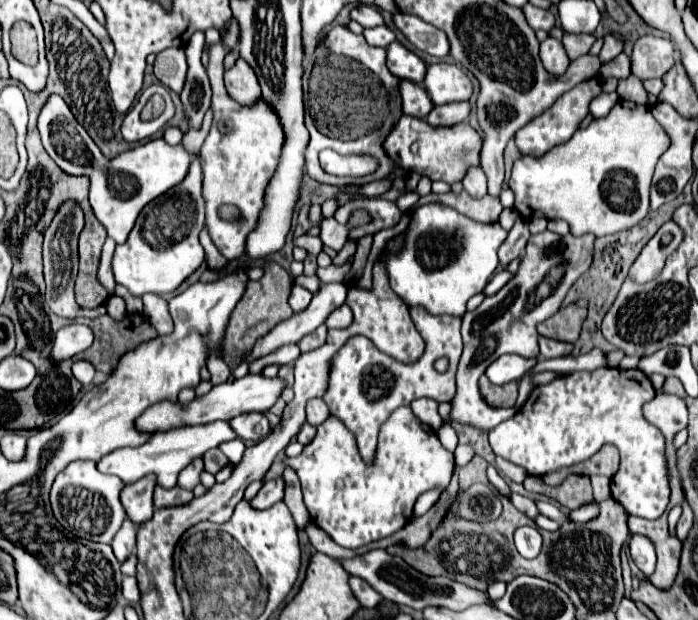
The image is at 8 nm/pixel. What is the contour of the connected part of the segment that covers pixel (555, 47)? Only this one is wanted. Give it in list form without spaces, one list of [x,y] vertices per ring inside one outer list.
[[[548,36],[542,44],[540,44],[540,58],[542,58],[542,64],[548,72],[552,72],[554,76],[560,76],[566,72],[570,60],[564,52],[564,46],[562,42],[558,42],[556,38]]]

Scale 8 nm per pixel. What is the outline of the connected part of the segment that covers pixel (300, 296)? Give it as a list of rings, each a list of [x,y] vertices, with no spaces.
[[[294,286],[294,288],[292,288],[290,306],[292,306],[294,312],[304,310],[304,308],[310,304],[310,300],[312,300],[312,292],[308,292],[306,288],[302,288],[302,286]]]

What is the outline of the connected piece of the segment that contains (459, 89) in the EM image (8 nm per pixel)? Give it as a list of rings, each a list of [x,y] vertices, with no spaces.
[[[448,62],[430,64],[426,68],[424,88],[432,104],[436,106],[468,100],[472,94],[472,84],[468,76],[456,64],[448,64]]]

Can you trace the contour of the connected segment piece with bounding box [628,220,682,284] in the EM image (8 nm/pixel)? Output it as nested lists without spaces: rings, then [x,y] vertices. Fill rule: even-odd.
[[[672,220],[662,224],[660,230],[642,248],[640,256],[636,258],[636,262],[628,272],[628,278],[638,284],[654,280],[662,272],[668,254],[674,252],[674,248],[678,248],[680,242],[682,242],[682,230]]]

